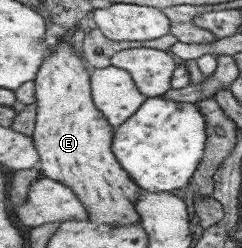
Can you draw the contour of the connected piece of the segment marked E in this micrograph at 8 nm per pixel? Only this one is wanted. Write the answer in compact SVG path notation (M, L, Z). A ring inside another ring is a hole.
M66 39L60 40L56 48L50 50L46 58L42 60L38 74L34 78L34 102L35 121L31 138L38 153L38 164L40 176L48 176L54 181L60 181L68 185L80 203L88 212L88 221L94 223L104 223L110 225L128 225L128 223L140 223L140 216L136 215L133 202L138 197L138 187L126 171L120 167L114 153L112 153L111 143L114 128L108 124L105 116L100 113L91 100L90 91L90 67L87 66L83 57L78 57L68 45Z

